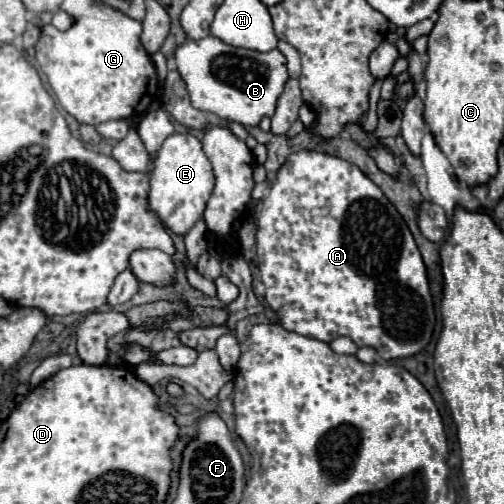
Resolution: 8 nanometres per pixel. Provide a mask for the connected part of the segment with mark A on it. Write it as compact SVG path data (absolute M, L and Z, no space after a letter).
M296 152L290 154L286 164L278 170L276 180L272 184L270 194L262 200L262 210L258 216L258 234L256 234L256 260L258 260L258 270L260 278L266 286L266 302L268 306L276 312L278 322L282 328L316 338L320 342L332 342L338 336L348 336L356 346L368 346L378 352L380 358L392 360L392 358L406 358L416 352L420 352L432 338L434 330L434 304L428 288L428 278L426 278L426 266L422 262L422 256L416 248L416 242L402 220L402 216L392 208L388 198L382 194L382 190L354 164L324 154L324 152Z

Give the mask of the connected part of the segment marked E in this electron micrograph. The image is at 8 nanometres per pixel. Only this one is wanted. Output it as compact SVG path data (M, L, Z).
M172 134L166 138L160 152L152 160L148 210L152 210L172 234L184 236L202 218L212 188L214 174L202 144L192 134Z

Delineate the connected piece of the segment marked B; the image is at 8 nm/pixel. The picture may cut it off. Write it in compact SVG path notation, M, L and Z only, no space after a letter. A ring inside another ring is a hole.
M214 36L186 40L176 50L176 64L180 76L186 82L194 108L212 112L228 122L238 122L242 126L258 126L264 116L272 118L284 84L288 82L286 58L280 50L256 52L234 48Z

